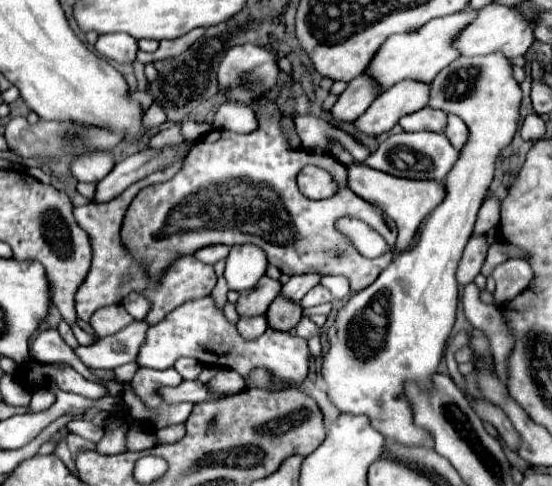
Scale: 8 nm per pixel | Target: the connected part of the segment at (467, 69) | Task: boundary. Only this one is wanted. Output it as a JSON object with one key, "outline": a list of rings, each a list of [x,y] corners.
{"outline":[[[501,52],[487,56],[465,58],[459,56],[447,68],[443,68],[431,82],[431,108],[457,114],[469,128],[469,142],[463,146],[459,160],[445,178],[445,198],[425,220],[419,240],[413,248],[403,250],[393,256],[393,262],[379,274],[379,278],[365,290],[353,294],[353,298],[337,314],[337,340],[331,344],[329,352],[323,354],[323,380],[331,402],[349,414],[367,414],[373,426],[389,440],[405,446],[429,446],[431,436],[419,430],[411,422],[411,406],[403,394],[403,384],[407,380],[417,380],[419,386],[429,386],[431,374],[437,372],[439,360],[445,350],[445,342],[455,324],[455,310],[459,302],[457,290],[457,264],[463,256],[465,244],[473,234],[477,212],[485,200],[495,174],[495,160],[499,152],[513,140],[519,128],[519,108],[521,108],[521,86],[513,78],[513,62]]]}

